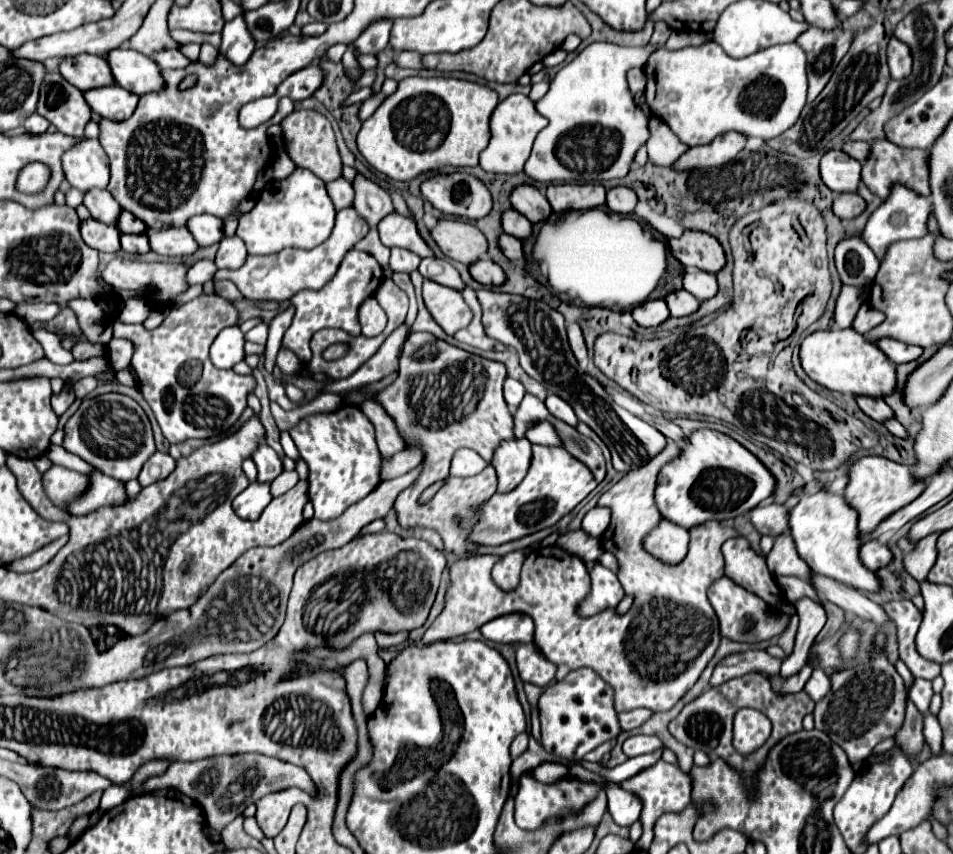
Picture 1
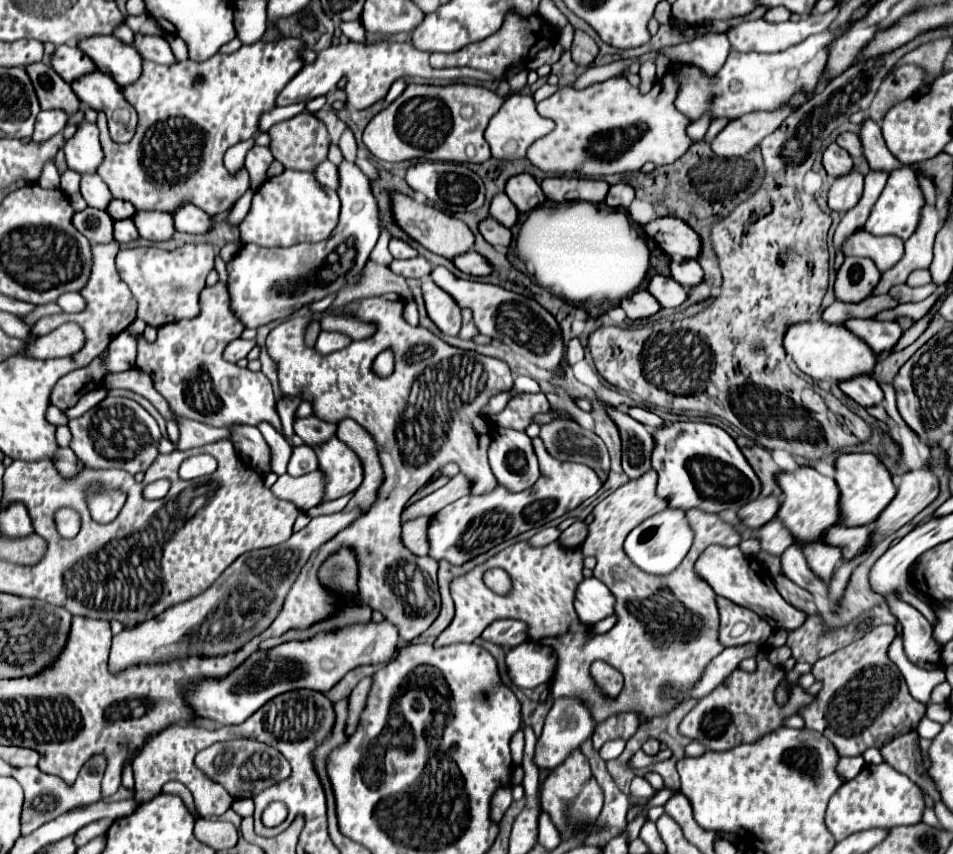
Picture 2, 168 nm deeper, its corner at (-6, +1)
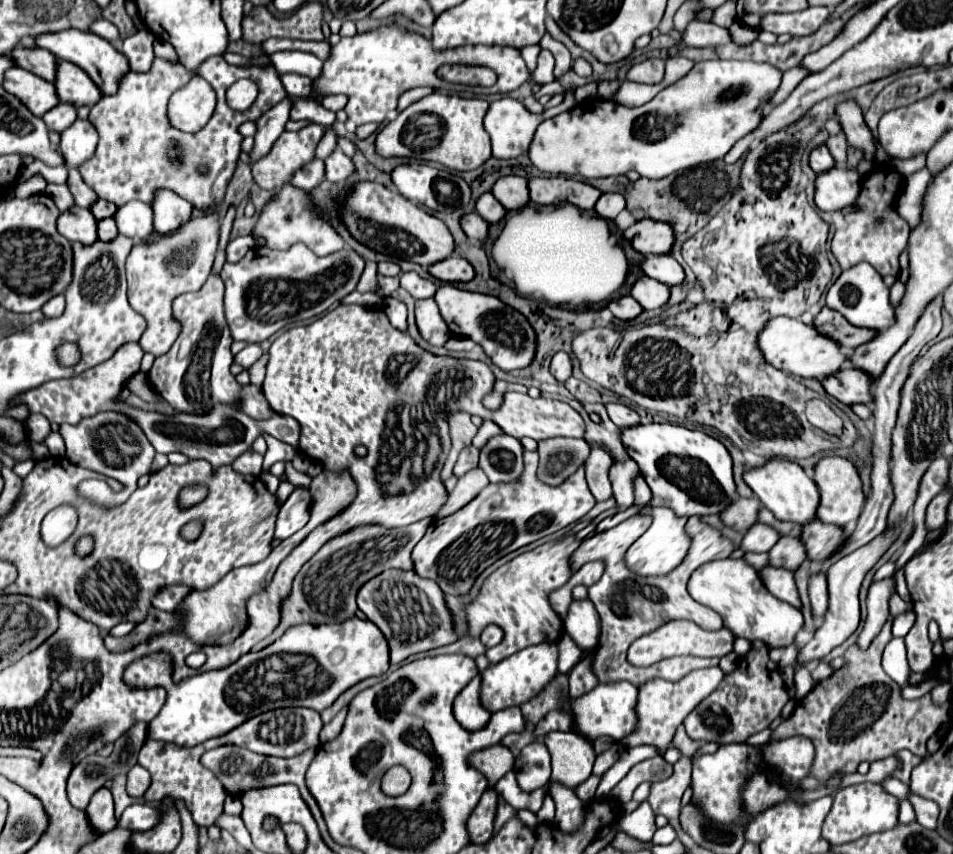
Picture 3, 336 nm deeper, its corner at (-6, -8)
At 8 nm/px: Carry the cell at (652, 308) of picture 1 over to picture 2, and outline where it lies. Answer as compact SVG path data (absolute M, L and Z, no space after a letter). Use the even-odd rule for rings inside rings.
M638 290L630 298L622 298L620 306L626 312L626 316L632 320L648 318L660 310L658 302L654 302L654 298L650 298L650 294L646 294L646 290Z

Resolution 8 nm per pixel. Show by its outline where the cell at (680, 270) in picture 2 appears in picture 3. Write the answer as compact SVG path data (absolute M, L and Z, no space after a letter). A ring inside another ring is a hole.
M646 255L646 261L642 263L642 271L648 277L652 277L668 287L680 285L686 279L682 265L672 255L658 255L658 257Z

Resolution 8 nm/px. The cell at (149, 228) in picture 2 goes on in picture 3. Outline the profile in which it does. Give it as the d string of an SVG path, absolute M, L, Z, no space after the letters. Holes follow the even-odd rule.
M130 201L114 215L118 231L134 241L144 241L154 233L154 211L142 201Z

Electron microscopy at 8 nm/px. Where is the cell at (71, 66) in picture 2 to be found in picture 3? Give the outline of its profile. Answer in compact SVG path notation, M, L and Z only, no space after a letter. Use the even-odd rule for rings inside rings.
M16 49L12 53L14 61L18 67L54 83L54 71L58 65L56 55L50 55L50 51L42 51L42 49Z

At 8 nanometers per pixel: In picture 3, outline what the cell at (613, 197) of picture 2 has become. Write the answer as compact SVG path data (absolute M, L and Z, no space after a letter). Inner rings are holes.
M604 193L594 207L594 211L604 219L616 219L622 209L626 209L626 199L620 193Z

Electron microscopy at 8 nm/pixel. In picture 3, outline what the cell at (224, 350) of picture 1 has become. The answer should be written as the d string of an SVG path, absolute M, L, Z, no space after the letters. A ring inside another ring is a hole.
M246 345L246 347L234 357L234 363L242 365L244 369L248 369L248 367L252 367L260 357L262 357L260 345Z

